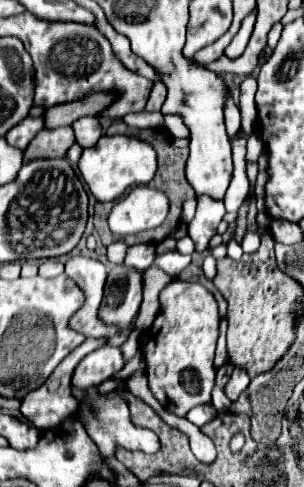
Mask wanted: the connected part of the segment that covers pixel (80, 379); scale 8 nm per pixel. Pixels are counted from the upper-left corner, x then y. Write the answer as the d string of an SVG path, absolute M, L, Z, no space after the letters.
M102 346L98 350L94 350L92 354L88 354L74 370L72 376L72 384L80 390L92 388L96 384L100 384L102 380L108 380L116 370L120 370L124 366L120 348L116 346Z

